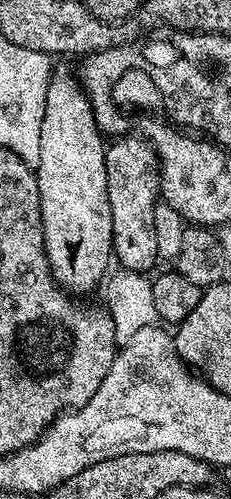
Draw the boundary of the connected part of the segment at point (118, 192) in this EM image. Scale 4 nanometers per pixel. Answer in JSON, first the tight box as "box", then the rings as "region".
{"box":[106,136,162,273],"region":[[[136,136],[115,139],[106,149],[106,173],[108,207],[112,210],[113,259],[117,263],[119,260],[127,272],[153,273],[154,263],[160,260],[154,229],[154,208],[160,203],[162,186],[158,153],[147,139]]]}

